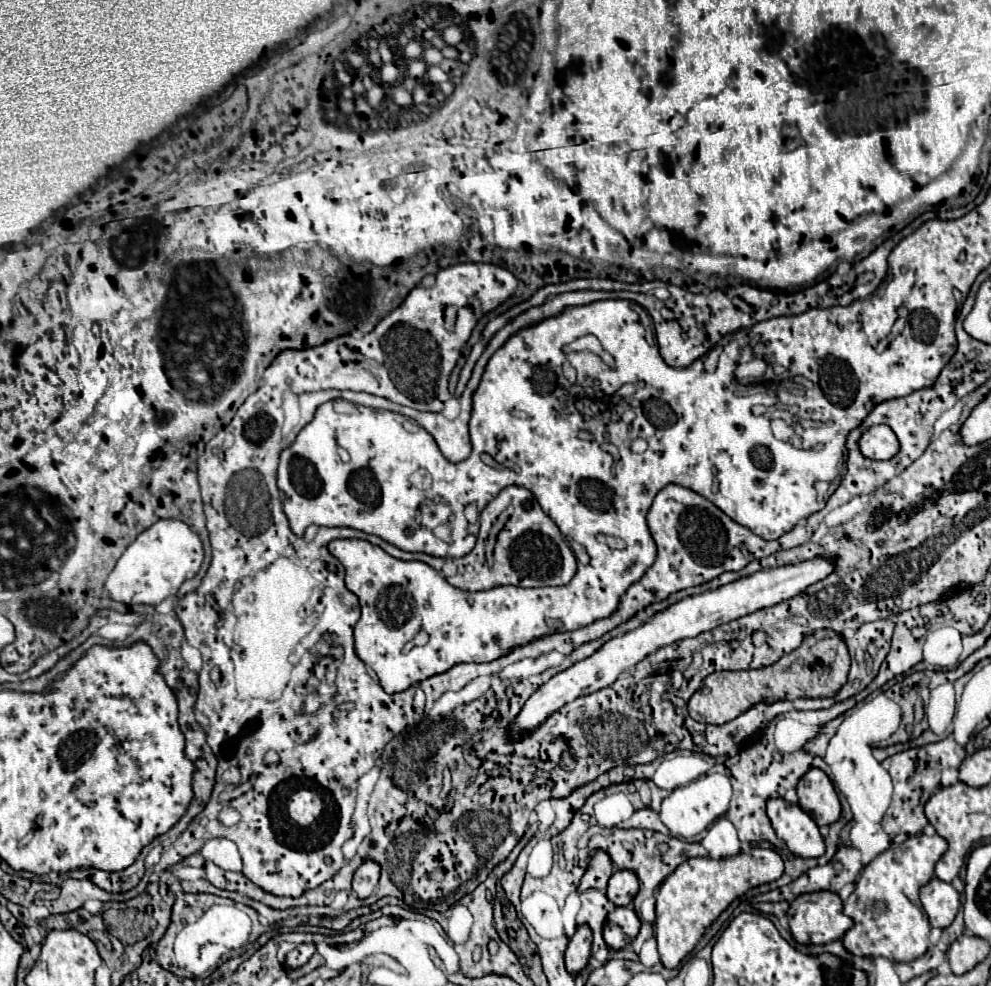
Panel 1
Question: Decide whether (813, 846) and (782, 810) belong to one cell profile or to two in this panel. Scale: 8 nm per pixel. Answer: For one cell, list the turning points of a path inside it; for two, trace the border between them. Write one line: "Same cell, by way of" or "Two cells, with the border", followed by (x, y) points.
Same cell, by way of (805, 846), (795, 829)

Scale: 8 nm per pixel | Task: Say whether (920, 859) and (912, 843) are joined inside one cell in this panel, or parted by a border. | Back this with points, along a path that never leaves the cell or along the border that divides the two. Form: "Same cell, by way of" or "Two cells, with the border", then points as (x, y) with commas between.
Same cell, by way of (917, 851)

